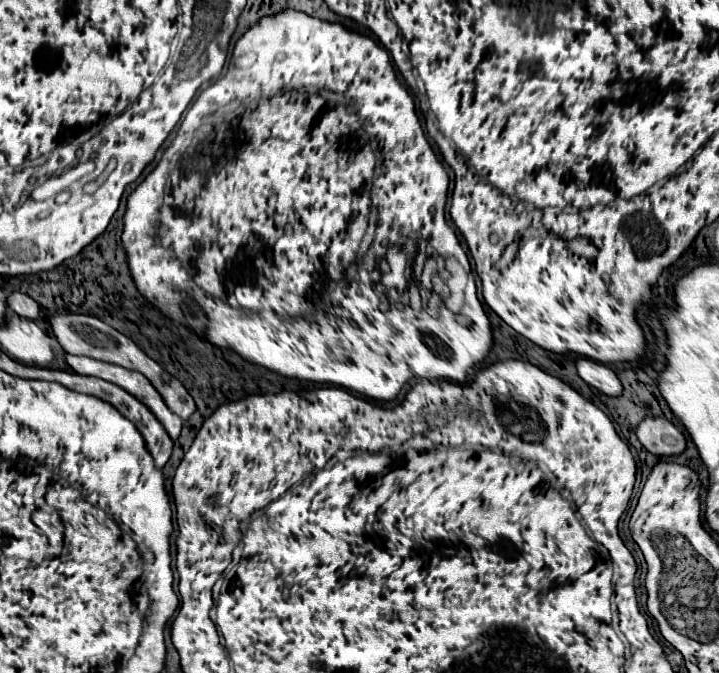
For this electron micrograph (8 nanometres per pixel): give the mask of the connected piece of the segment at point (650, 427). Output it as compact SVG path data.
M645 418L639 422L637 440L655 456L673 456L685 450L685 436L665 418Z

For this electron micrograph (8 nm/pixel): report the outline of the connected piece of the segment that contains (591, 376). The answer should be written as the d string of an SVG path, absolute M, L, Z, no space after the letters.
M579 358L575 362L577 366L577 374L593 388L597 388L599 392L607 394L607 396L619 396L623 392L623 386L619 382L619 378L615 376L613 370L609 370L607 366L589 360L589 358Z

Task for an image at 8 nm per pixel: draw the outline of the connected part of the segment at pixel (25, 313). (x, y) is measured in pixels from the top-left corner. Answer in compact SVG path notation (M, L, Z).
M11 292L7 296L7 306L9 310L13 310L15 314L23 316L23 318L29 318L29 320L35 320L39 316L39 306L33 298L29 298L27 294L23 292Z

